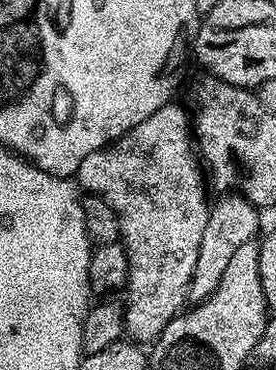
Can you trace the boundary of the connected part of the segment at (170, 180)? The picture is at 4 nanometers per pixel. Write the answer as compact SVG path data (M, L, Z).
M174 100L167 102L165 106L162 106L156 112L152 112L152 116L148 116L148 120L140 120L140 124L136 124L136 128L129 130L123 138L117 138L109 146L92 152L92 156L87 156L80 163L80 168L76 175L77 185L86 194L100 196L109 204L112 212L118 215L118 236L123 248L126 250L128 264L130 265L128 280L124 287L124 295L126 294L126 302L124 301L124 330L138 344L153 343L154 339L160 336L160 332L164 332L164 328L168 323L183 313L190 297L192 276L196 272L196 256L200 256L200 240L204 240L204 224L208 224L208 216L210 215L211 203L209 201L206 202L208 182L204 177L204 170L200 165L200 158L196 153L195 143L192 141L192 118L188 113L187 107L185 110L184 107L177 106L176 102Z

